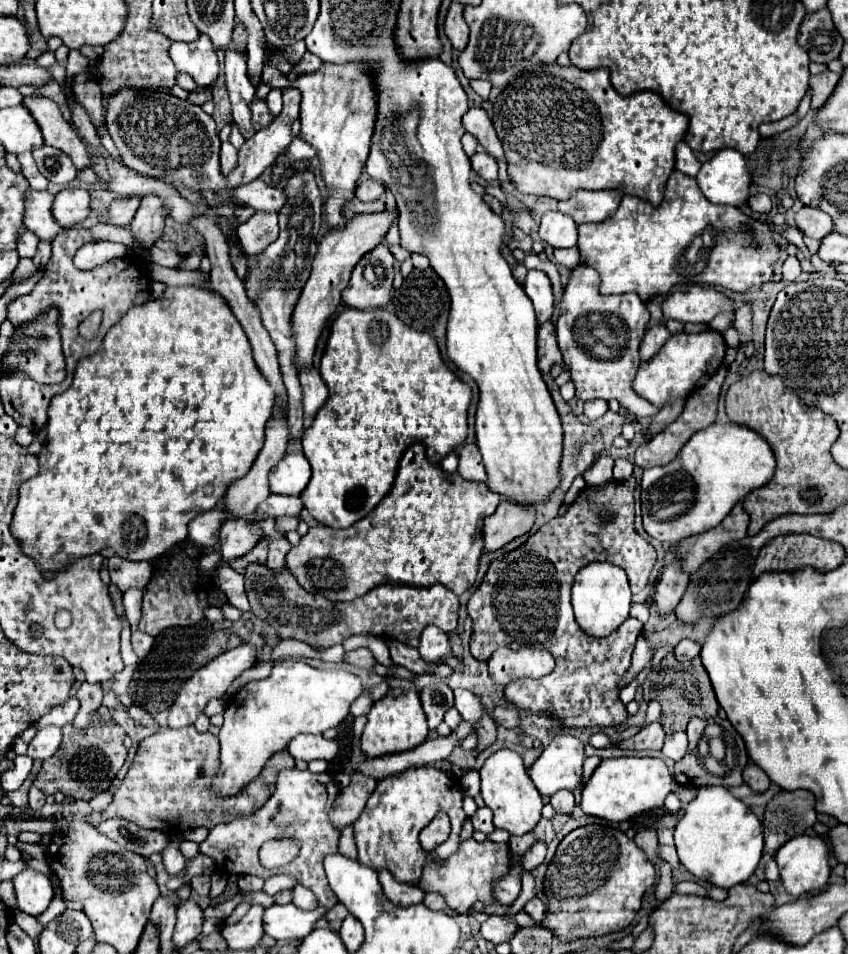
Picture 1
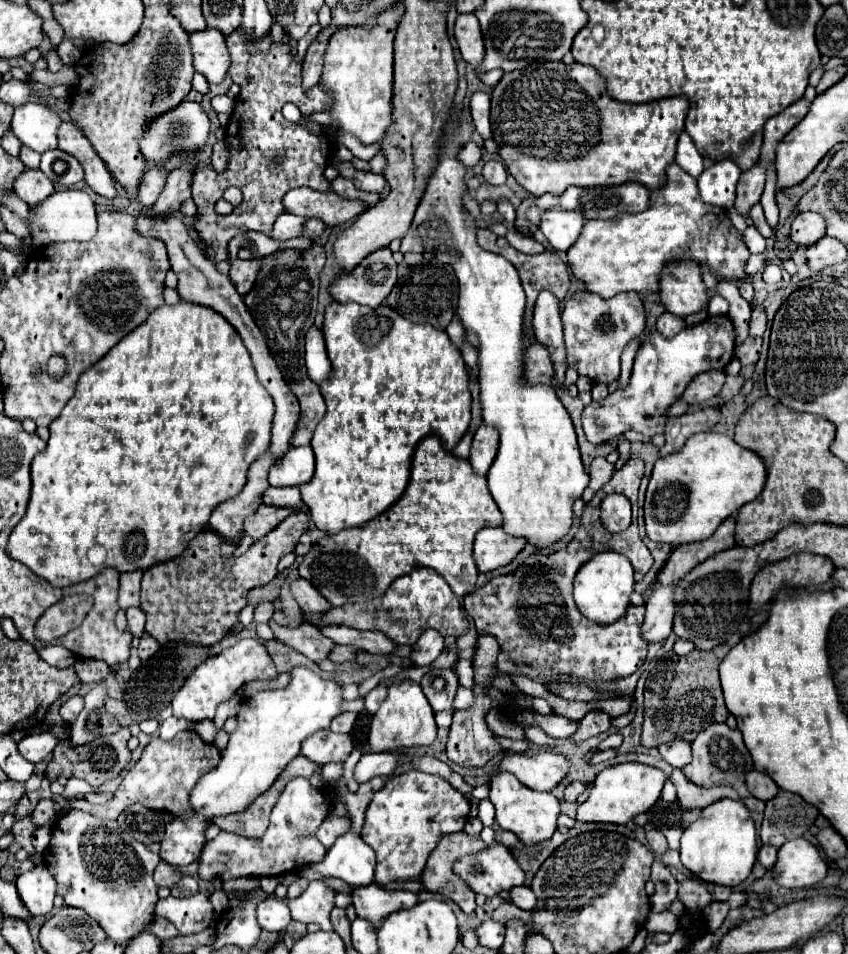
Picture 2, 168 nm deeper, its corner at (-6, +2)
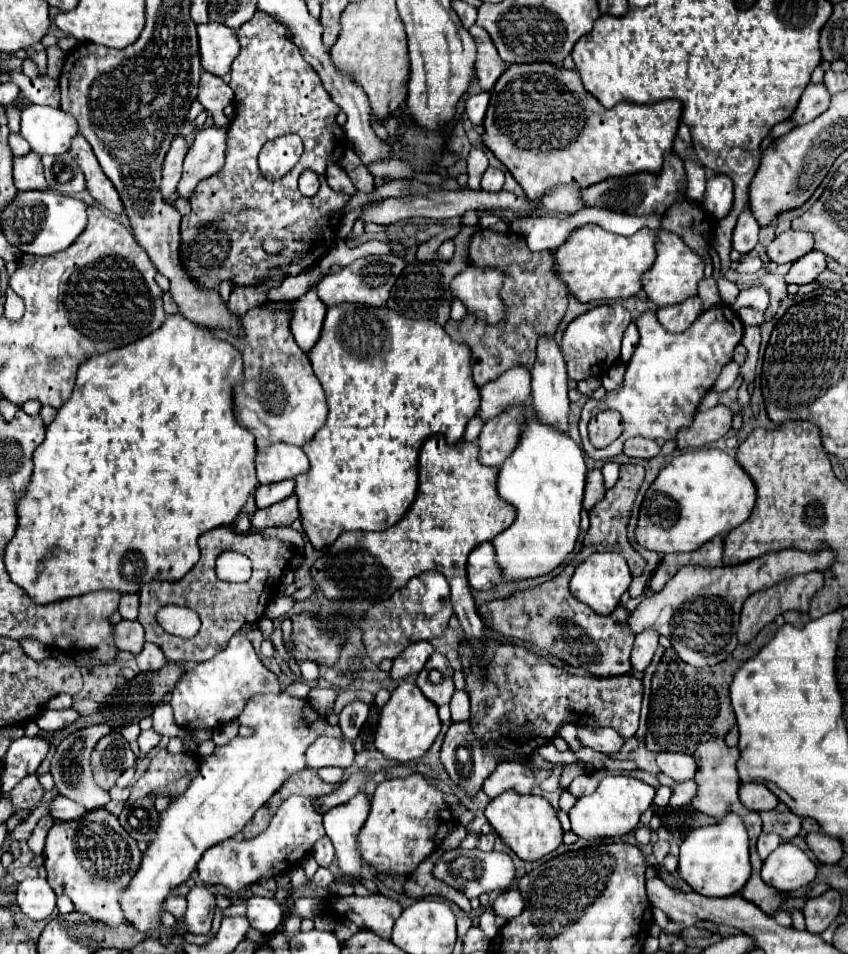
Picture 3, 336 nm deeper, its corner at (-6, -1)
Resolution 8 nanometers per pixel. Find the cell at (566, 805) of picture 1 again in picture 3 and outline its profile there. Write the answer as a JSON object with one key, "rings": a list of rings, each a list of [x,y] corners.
{"rings":[[[578,775],[578,777],[570,783],[568,791],[570,791],[574,797],[582,797],[582,795],[594,793],[598,785],[600,785],[600,779],[598,779],[598,777],[594,777],[594,775]]]}

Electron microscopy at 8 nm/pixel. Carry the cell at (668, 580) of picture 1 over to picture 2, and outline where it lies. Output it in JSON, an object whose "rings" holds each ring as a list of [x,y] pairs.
{"rings":[[[658,586],[646,602],[646,618],[642,624],[642,636],[648,642],[666,640],[672,634],[672,622],[676,614],[674,604],[676,586]]]}

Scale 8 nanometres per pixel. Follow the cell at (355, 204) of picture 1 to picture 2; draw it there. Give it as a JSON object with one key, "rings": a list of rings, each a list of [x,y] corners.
{"rings":[[[338,176],[338,178],[332,182],[332,190],[334,190],[338,196],[344,196],[344,198],[348,198],[348,200],[360,200],[360,202],[364,202],[364,204],[376,204],[376,202],[380,200],[378,194],[368,194],[368,192],[358,190],[352,180],[342,178],[342,176]]]}

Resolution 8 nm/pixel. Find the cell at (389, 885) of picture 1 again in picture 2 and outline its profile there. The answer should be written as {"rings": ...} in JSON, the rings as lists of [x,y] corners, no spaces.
{"rings":[[[370,884],[356,888],[352,892],[352,902],[356,914],[364,920],[370,920],[378,928],[384,916],[402,908],[414,908],[418,904],[418,896],[410,890],[386,890],[378,884]]]}

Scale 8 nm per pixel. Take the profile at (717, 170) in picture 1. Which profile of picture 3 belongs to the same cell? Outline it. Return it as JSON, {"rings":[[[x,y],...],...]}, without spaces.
{"rings":[[[714,175],[706,183],[706,191],[702,197],[702,207],[716,219],[724,219],[732,209],[732,181],[726,175]]]}

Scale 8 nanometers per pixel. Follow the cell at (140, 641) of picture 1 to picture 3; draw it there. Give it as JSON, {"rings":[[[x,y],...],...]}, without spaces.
{"rings":[[[146,643],[142,653],[136,655],[136,663],[138,663],[140,671],[156,671],[156,669],[164,667],[168,663],[168,659],[160,651],[160,647],[156,647],[152,643]]]}

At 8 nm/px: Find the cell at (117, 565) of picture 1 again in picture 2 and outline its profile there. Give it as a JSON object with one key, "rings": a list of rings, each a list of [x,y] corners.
{"rings":[[[126,572],[120,576],[120,608],[130,608],[140,604],[140,578],[142,572]]]}

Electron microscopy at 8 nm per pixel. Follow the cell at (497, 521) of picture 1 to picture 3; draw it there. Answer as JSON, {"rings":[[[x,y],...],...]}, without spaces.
{"rings":[[[488,541],[480,543],[478,547],[472,549],[472,553],[468,557],[468,565],[466,565],[468,583],[472,589],[488,591],[494,585],[502,583],[502,573],[498,569],[494,557],[496,557],[494,547]]]}

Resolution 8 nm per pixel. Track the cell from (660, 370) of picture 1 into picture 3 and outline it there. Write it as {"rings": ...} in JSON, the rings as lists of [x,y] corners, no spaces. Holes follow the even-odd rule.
{"rings":[[[716,305],[698,315],[698,319],[684,333],[666,331],[656,313],[646,311],[636,319],[640,341],[632,359],[626,365],[626,375],[616,391],[606,393],[602,401],[588,399],[582,409],[580,435],[584,451],[596,461],[608,461],[622,453],[622,445],[628,437],[642,435],[646,439],[674,439],[676,433],[692,425],[702,397],[714,387],[722,367],[732,361],[732,351],[744,335],[744,323],[730,305]],[[604,409],[616,409],[622,413],[626,431],[608,447],[596,449],[588,441],[588,421]]]}

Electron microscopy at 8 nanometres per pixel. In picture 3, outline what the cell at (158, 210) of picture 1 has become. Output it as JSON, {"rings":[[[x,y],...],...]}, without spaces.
{"rings":[[[212,125],[198,129],[196,139],[184,159],[184,173],[176,189],[180,197],[188,199],[200,181],[212,177],[216,171],[222,169],[226,139],[228,139],[228,127]]]}

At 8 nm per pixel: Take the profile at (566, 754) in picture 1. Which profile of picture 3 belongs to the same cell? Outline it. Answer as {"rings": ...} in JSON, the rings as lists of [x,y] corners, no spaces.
{"rings":[[[502,761],[496,767],[496,771],[492,771],[492,775],[488,775],[488,779],[484,781],[484,793],[490,799],[498,797],[508,789],[524,795],[530,793],[532,787],[534,787],[534,773],[530,771],[530,767],[514,761]]]}

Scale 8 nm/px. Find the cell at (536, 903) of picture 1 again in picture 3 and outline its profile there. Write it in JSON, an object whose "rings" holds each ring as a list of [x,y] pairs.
{"rings":[[[512,889],[512,891],[504,891],[500,893],[494,903],[492,903],[492,909],[498,917],[504,917],[504,919],[512,919],[512,917],[518,917],[520,911],[524,907],[524,899],[520,895],[520,891]]]}

